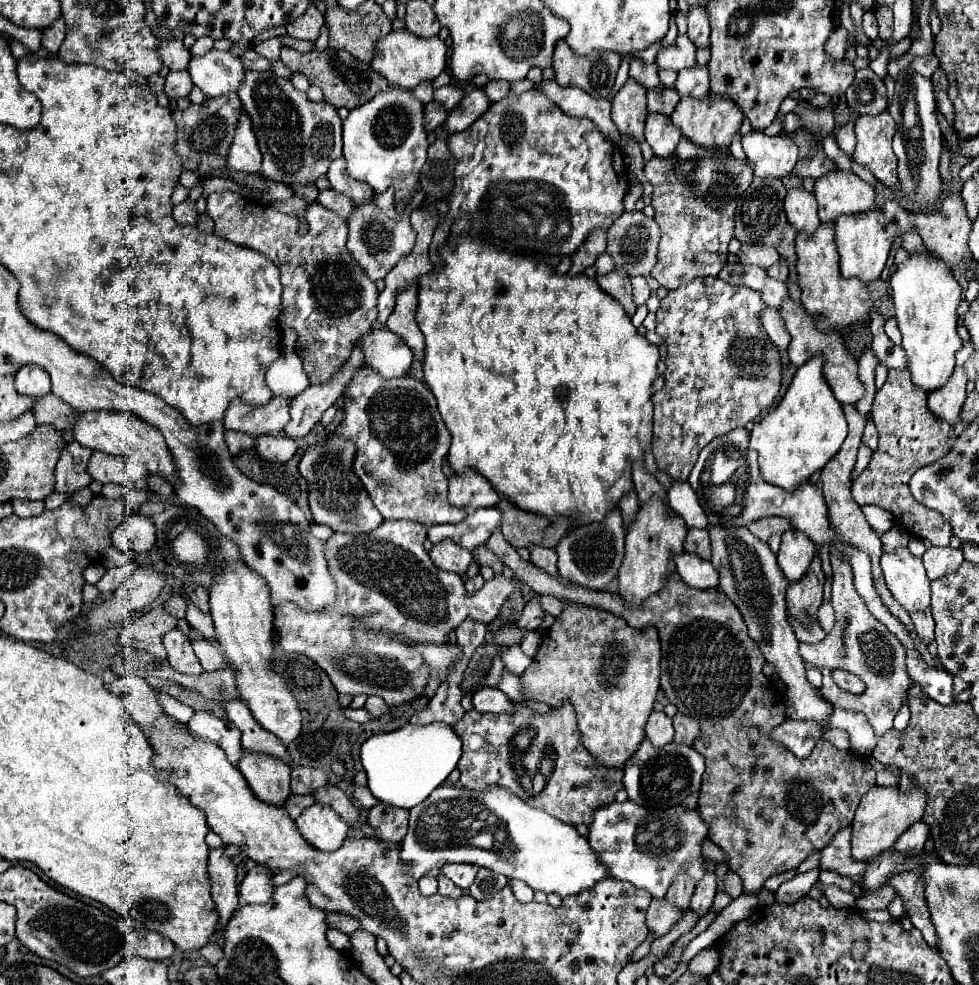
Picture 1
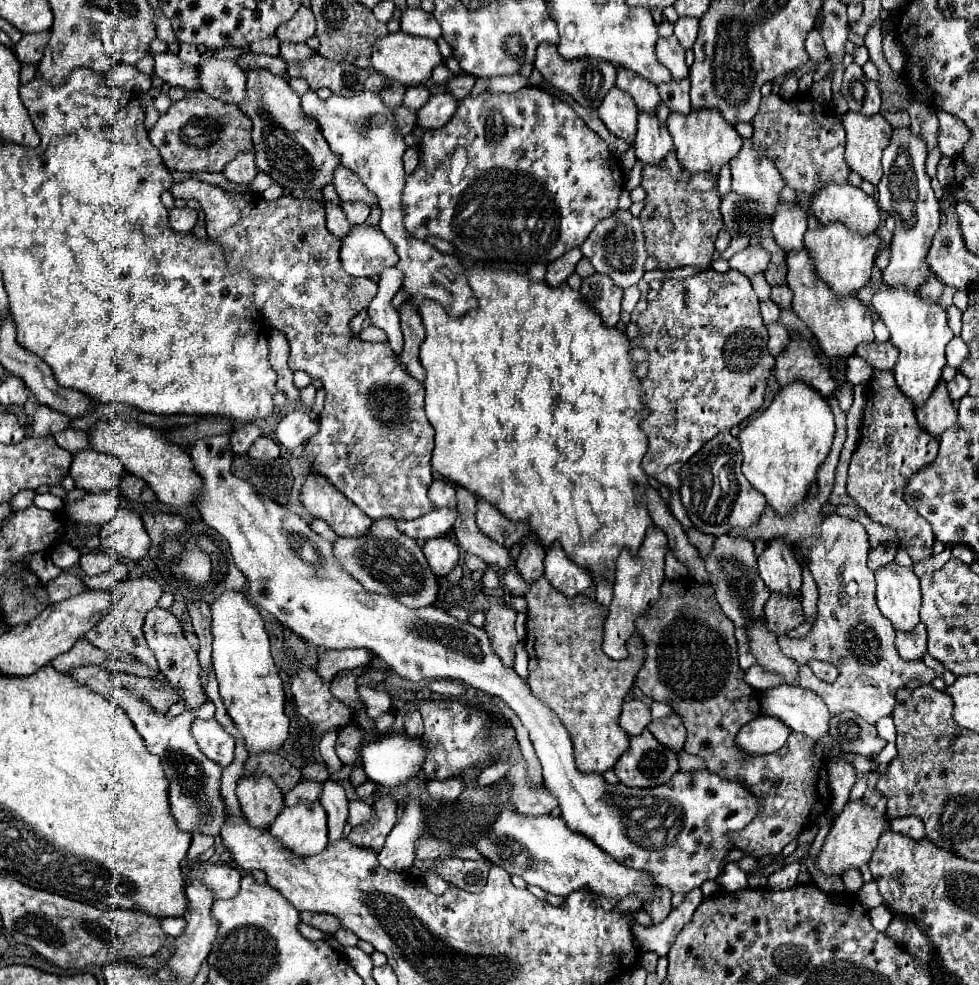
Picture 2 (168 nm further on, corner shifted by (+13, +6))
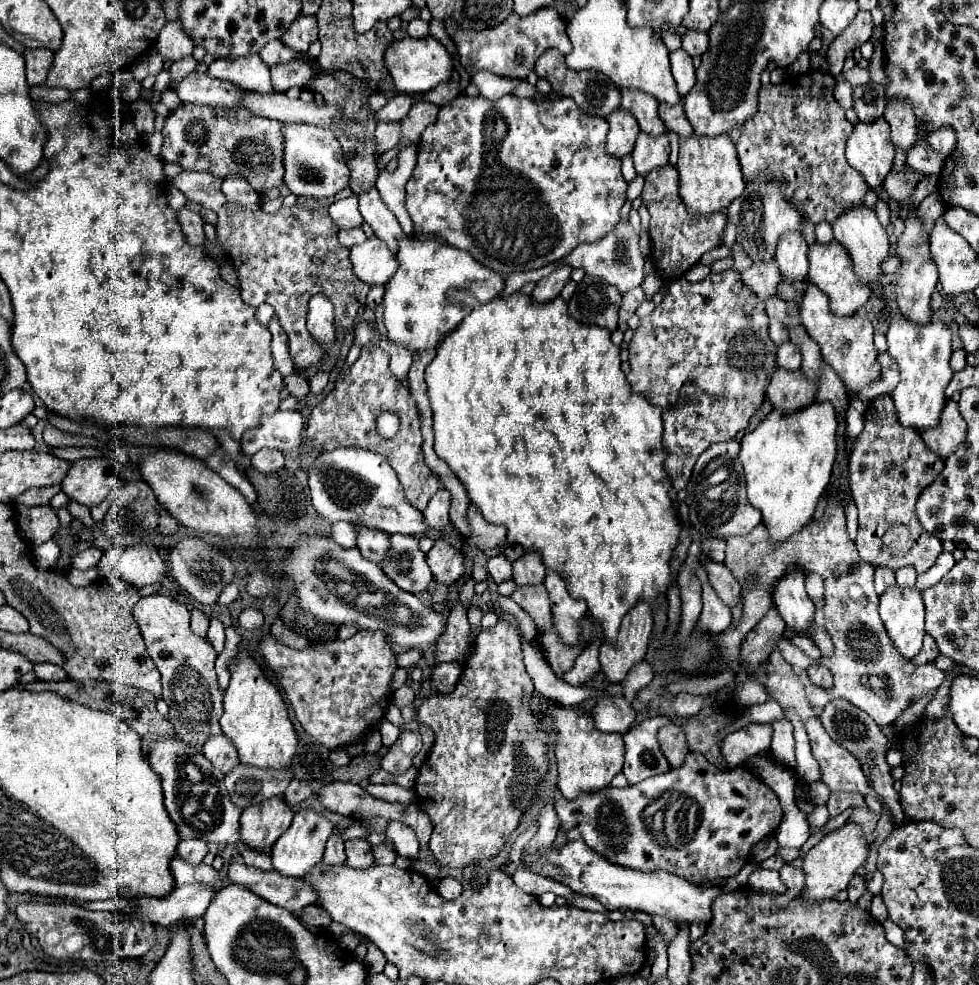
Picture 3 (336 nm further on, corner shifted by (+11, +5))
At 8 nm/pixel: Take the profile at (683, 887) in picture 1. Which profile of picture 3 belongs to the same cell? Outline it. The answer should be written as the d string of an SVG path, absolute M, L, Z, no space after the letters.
M654 915L654 927L658 929L658 933L660 933L660 937L662 937L664 943L672 941L672 937L676 937L676 933L678 933L678 925L674 921L670 921L668 917Z

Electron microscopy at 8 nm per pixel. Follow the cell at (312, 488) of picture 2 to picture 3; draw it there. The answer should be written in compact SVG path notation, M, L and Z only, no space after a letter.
M358 525L358 549L366 559L382 563L388 557L390 537L386 533L380 533L378 529L368 529Z

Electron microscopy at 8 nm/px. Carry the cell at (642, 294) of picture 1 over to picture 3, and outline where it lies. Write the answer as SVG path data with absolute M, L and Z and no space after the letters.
M636 287L636 289L628 291L628 293L624 293L622 295L622 305L620 305L620 319L628 321L636 313L636 309L640 307L640 303L644 299L646 299L646 295L644 295L642 287Z

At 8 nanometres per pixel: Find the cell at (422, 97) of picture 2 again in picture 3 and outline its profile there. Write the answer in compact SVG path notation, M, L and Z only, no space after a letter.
M396 95L380 111L376 111L376 121L400 121L408 115L412 103L414 99L410 95Z

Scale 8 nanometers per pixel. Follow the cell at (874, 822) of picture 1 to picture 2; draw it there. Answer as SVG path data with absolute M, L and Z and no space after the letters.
M866 800L848 802L844 806L844 810L838 814L838 818L834 820L834 826L832 826L830 834L826 836L822 852L814 864L828 876L840 876L848 868L860 868L862 864L866 864L872 858L878 838L882 836L882 832L886 828L890 828L890 820L886 818L886 814L882 814L874 806L870 806Z

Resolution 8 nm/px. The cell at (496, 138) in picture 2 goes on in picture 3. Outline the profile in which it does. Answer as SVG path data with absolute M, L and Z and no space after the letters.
M460 95L452 103L440 109L440 117L436 119L436 123L424 129L422 139L418 143L418 163L412 173L414 179L406 183L406 209L414 221L414 231L438 235L446 239L448 245L470 251L482 265L488 265L490 269L504 275L514 271L530 271L530 269L538 269L548 263L560 261L580 243L598 241L600 237L604 237L604 233L610 233L620 221L620 207L626 203L626 181L620 173L620 159L610 157L604 149L606 135L608 135L608 121L602 117L592 117L582 113L570 97L536 100L504 95L498 101L488 101L484 97L472 99L466 95Z

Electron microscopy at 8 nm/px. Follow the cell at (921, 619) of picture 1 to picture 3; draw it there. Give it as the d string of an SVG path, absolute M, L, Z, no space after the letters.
M926 635L926 637L924 637L924 647L922 647L922 651L912 659L912 663L916 663L916 665L932 663L938 655L940 655L940 651L938 651L936 641L934 641L930 635Z

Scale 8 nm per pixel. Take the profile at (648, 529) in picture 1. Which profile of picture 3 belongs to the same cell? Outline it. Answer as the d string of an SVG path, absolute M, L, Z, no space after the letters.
M636 603L622 619L618 643L604 643L600 647L600 669L610 683L622 683L630 669L644 659L652 623L654 617L650 605Z

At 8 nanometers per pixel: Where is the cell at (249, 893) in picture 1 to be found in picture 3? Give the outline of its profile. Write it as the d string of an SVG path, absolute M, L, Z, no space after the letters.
M174 857L170 861L170 871L174 877L174 887L172 893L168 893L168 897L132 897L130 903L136 905L136 909L130 913L142 921L150 921L154 925L162 925L162 927L170 927L178 921L188 921L188 919L196 919L200 915L206 913L208 903L212 901L212 897L216 895L216 889L220 887L220 875L218 871L214 871L212 867L200 863L200 865L190 865L186 861L182 861L180 857Z

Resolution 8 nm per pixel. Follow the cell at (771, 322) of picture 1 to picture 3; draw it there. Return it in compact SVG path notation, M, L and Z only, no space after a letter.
M788 341L788 343L782 343L778 347L778 367L790 369L790 371L798 371L800 363L802 363L802 355L800 355L798 345Z

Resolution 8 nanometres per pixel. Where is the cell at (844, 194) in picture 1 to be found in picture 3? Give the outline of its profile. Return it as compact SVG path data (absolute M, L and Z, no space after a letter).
M866 205L862 207L856 207L856 209L848 209L842 217L838 217L834 223L832 223L832 229L834 229L834 237L838 243L844 245L844 249L848 251L852 263L854 263L854 273L856 273L856 279L860 285L866 285L874 295L882 297L884 295L884 283L882 283L882 277L884 277L884 271L882 271L882 261L888 257L888 235L884 231L884 227L880 225L876 213L872 209L868 209Z

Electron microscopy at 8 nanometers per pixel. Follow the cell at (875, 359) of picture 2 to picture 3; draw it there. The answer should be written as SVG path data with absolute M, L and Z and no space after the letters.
M880 353L878 361L882 365L882 377L876 383L870 383L866 389L862 389L860 399L864 403L870 403L874 397L884 395L884 393L892 393L892 389L898 383L898 369L896 369L896 361L888 355L888 353Z

